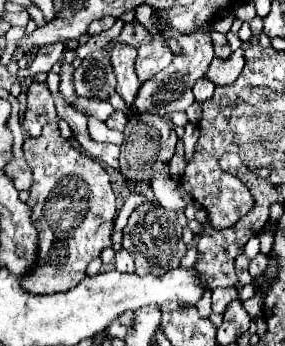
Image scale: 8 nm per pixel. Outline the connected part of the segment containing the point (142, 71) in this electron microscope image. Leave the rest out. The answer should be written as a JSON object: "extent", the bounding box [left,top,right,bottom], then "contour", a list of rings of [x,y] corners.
{"extent":[116,22,174,82],"contour":[[[128,22],[120,36],[116,38],[116,42],[134,46],[138,50],[136,56],[136,74],[142,82],[154,78],[160,70],[164,70],[174,54],[168,46],[164,46],[164,42],[160,38],[154,38],[142,24],[138,22]]]}

